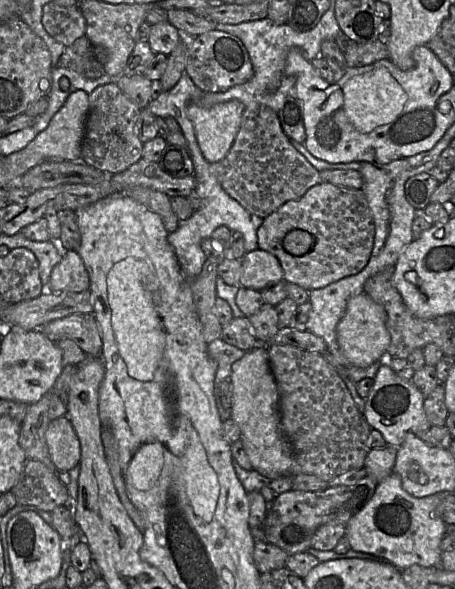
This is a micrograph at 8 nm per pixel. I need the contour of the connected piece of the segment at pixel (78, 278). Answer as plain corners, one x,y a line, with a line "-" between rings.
76,251
64,252
62,260
54,267
46,287
47,293
79,293
90,290
88,272

